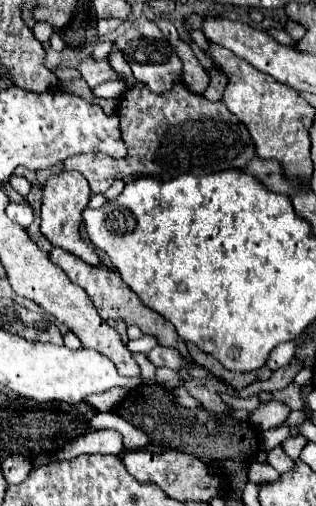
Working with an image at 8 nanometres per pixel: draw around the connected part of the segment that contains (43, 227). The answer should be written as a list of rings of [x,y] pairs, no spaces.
[[[64,170],[60,174],[52,174],[46,184],[44,184],[44,198],[42,198],[42,224],[40,224],[40,232],[52,242],[52,246],[60,246],[68,252],[72,252],[74,256],[78,256],[80,260],[84,260],[86,264],[96,266],[96,262],[100,264],[100,258],[96,258],[96,250],[92,244],[86,244],[86,240],[80,234],[80,224],[82,224],[82,210],[88,206],[90,202],[90,186],[86,182],[86,178],[82,174],[76,174],[72,170]]]

